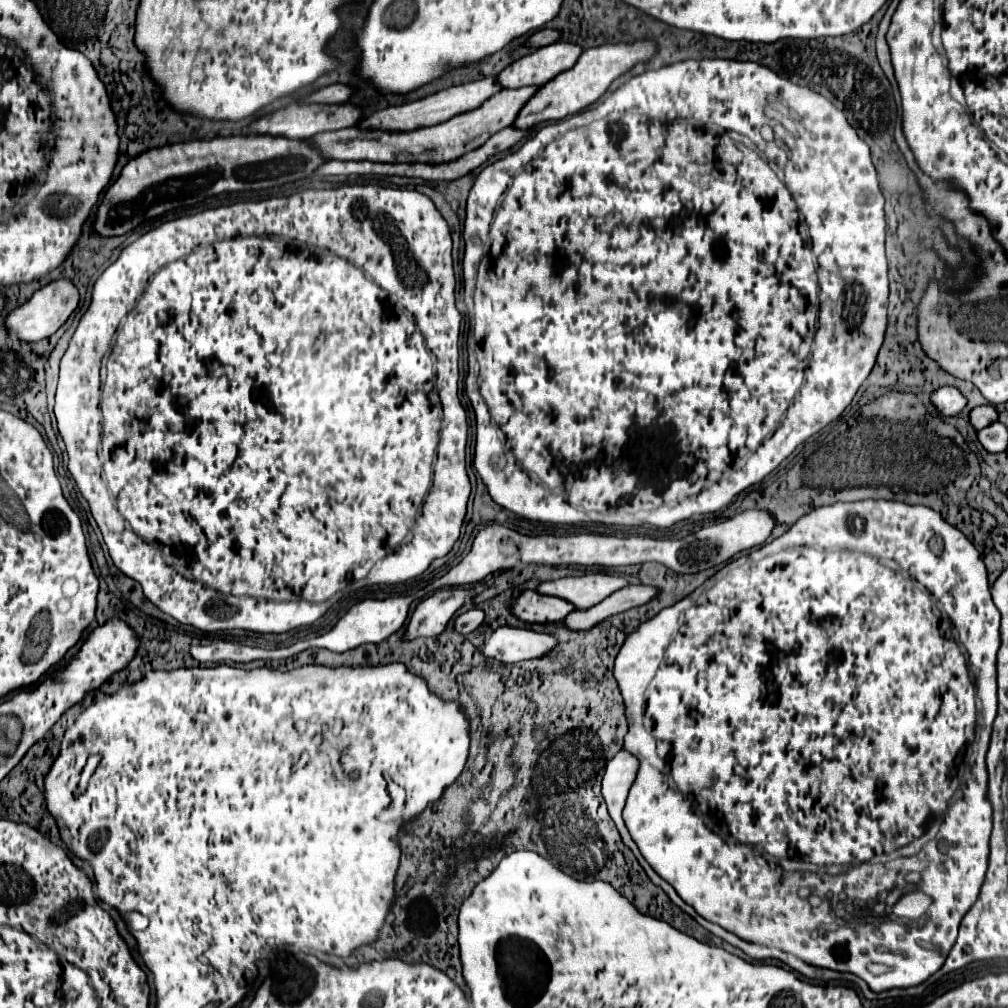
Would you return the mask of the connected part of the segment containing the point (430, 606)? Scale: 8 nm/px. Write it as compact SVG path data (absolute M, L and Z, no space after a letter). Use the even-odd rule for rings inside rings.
M450 588L450 590L438 590L430 598L422 600L406 630L406 638L418 638L418 636L438 636L448 620L456 614L456 610L474 596L474 590L460 590L460 588Z

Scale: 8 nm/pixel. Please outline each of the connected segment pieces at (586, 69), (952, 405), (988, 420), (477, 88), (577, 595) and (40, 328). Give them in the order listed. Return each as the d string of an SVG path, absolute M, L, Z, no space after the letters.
M642 40L642 42L632 42L632 44L624 44L624 42L602 44L602 46L584 50L578 62L570 70L560 72L558 76L554 76L550 82L546 82L544 86L536 90L536 94L518 112L512 126L518 130L528 130L540 122L562 120L566 116L580 112L582 108L594 104L606 92L612 80L616 80L620 74L630 70L634 64L650 60L654 52L656 52L656 44L652 40Z
M942 386L934 390L930 394L930 400L934 402L934 406L942 416L956 416L966 406L966 398L960 394L958 388L952 386Z
M978 406L970 412L970 424L976 428L976 430L982 430L984 426L992 424L998 420L998 412L994 406Z
M484 78L478 82L462 84L462 86L452 86L452 88L440 90L436 94L430 94L426 98L420 98L416 102L390 106L380 112L374 112L372 116L364 118L358 126L370 126L370 128L380 128L380 130L412 130L412 128L420 128L420 126L432 126L432 124L444 122L456 114L462 114L466 110L474 110L474 106L480 106L480 102L484 102L484 98L490 98L498 90L500 88L494 84L494 78Z
M584 574L584 576L566 576L552 582L540 582L538 592L548 596L558 596L572 602L576 608L588 608L602 602L612 592L626 586L626 578L610 574Z
M70 280L50 282L48 286L34 292L34 296L28 302L24 302L16 310L8 312L4 318L4 326L8 328L8 334L16 334L18 340L22 340L22 342L38 342L38 340L50 338L74 312L74 308L78 306L78 300L80 300L78 290Z

